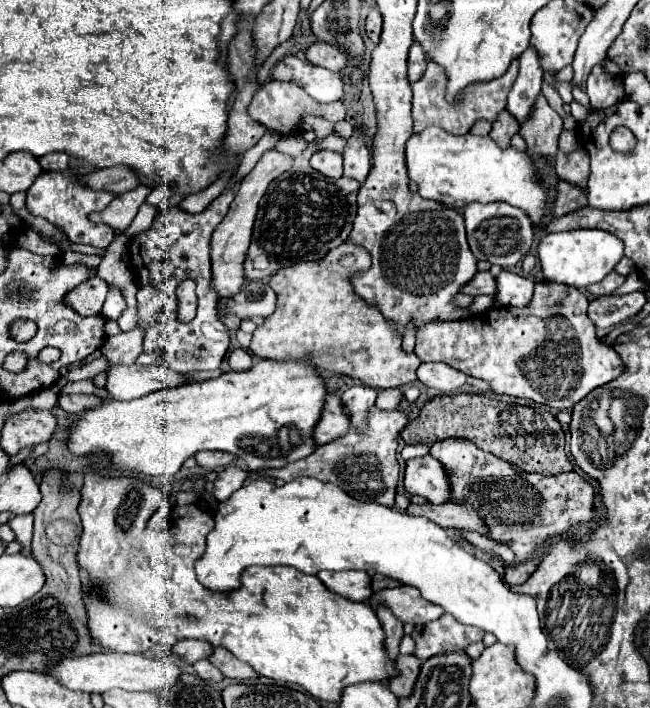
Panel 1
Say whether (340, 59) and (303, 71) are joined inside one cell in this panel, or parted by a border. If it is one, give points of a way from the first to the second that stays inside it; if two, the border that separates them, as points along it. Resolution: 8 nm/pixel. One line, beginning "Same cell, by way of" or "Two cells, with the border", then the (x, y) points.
Two cells, with the border (307, 60), (310, 63), (317, 65), (318, 67), (323, 67), (324, 69), (329, 69), (330, 71), (340, 73)

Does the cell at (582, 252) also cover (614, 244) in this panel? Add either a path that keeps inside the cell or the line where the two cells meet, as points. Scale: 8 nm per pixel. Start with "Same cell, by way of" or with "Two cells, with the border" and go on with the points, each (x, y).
Same cell, by way of (589, 255)

